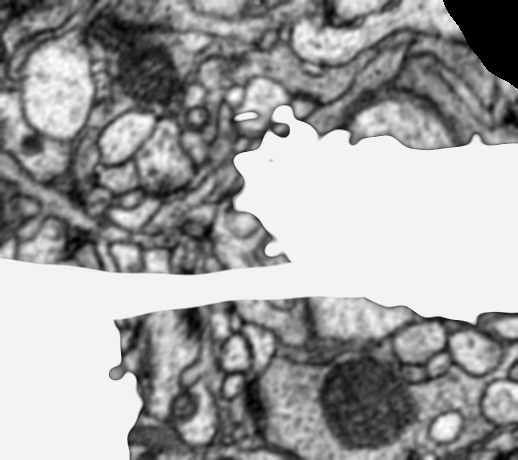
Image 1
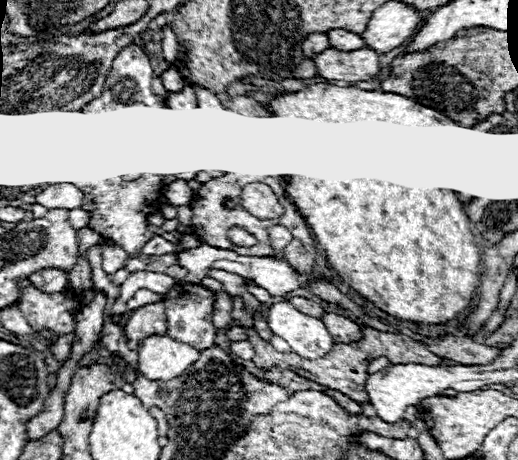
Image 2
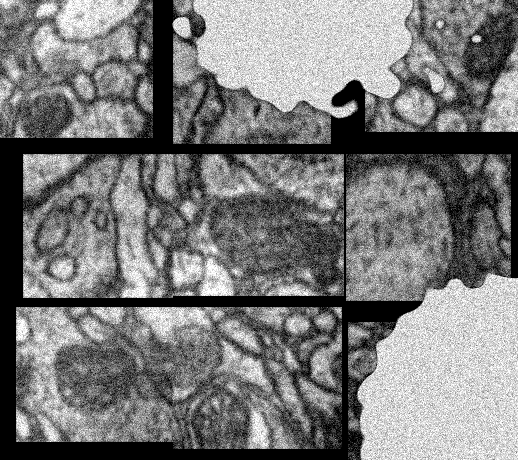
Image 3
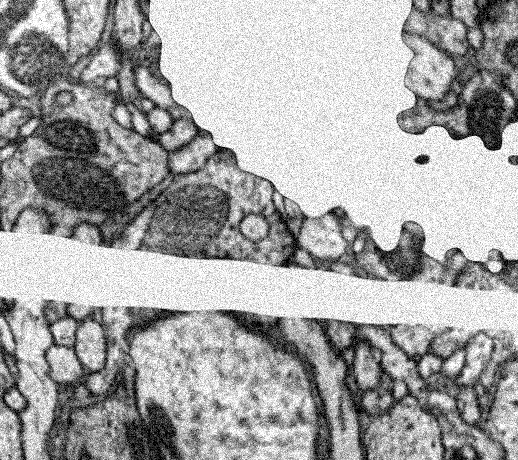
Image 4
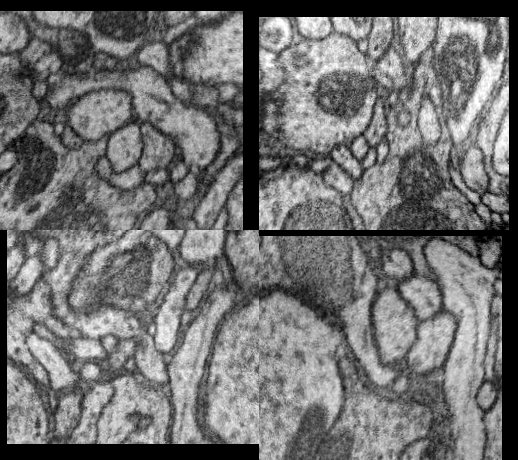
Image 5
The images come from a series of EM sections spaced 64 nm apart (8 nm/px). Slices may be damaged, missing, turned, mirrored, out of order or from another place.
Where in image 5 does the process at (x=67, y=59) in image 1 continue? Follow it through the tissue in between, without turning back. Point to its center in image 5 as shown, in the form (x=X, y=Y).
(x=96, y=115)

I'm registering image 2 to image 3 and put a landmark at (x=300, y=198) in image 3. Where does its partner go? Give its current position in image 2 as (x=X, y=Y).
(x=246, y=450)

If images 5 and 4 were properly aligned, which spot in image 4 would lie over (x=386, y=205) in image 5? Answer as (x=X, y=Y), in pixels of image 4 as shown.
(x=116, y=167)

